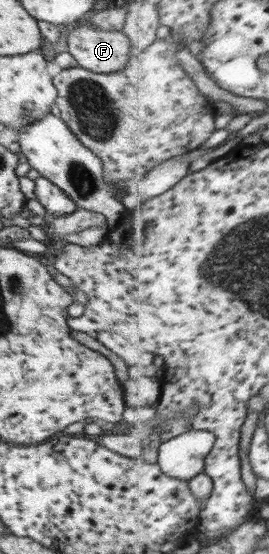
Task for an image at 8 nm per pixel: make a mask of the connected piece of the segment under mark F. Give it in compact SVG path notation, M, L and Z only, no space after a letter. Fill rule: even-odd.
M83 20L69 28L66 51L78 67L92 73L120 71L128 61L130 42L121 31L96 29Z

